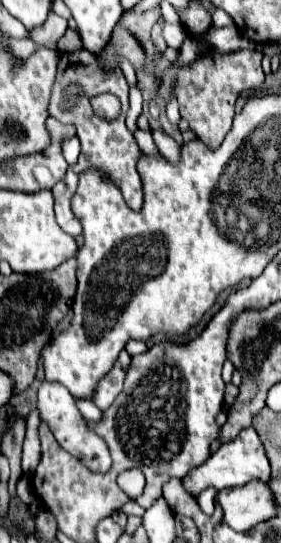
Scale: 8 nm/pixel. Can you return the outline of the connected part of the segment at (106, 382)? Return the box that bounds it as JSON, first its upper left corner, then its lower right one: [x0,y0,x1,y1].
[93,351,129,411]

